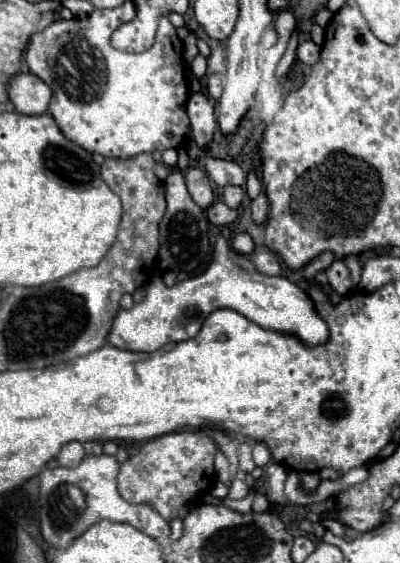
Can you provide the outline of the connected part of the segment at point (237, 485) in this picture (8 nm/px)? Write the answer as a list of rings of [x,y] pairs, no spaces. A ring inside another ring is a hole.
[[[235,478],[231,482],[231,486],[229,486],[229,498],[245,498],[247,492],[249,492],[249,488],[247,488],[247,484],[243,480]]]

